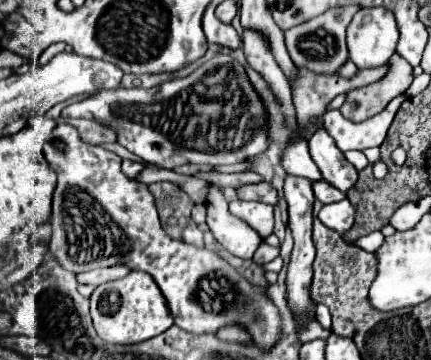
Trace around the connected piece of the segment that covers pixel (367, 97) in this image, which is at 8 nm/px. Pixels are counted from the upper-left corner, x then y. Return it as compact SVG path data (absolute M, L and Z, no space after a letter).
M394 53L390 59L388 75L376 83L348 91L346 101L340 107L340 113L350 121L356 121L356 123L364 121L380 111L384 111L384 107L394 97L406 93L412 79L414 79L412 65L408 61L404 61L398 53Z

